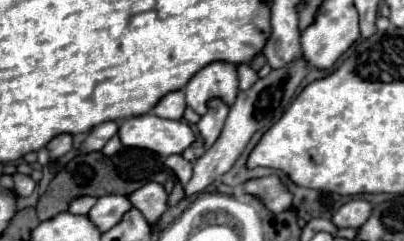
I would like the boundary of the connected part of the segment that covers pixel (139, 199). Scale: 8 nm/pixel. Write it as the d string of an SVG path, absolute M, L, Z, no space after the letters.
M146 183L126 197L136 209L142 211L148 223L154 223L168 209L168 193L160 183Z

